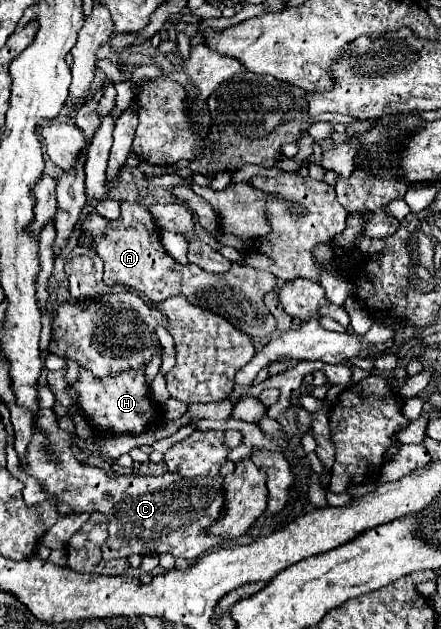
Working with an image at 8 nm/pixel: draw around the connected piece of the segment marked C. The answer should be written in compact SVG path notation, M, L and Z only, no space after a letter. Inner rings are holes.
M42 408L38 411L38 425L46 429L46 437L50 437L50 449L54 449L58 461L50 461L50 457L42 453L42 437L32 437L26 449L26 463L20 463L20 469L36 477L48 495L56 497L60 503L64 501L66 505L70 505L72 511L100 511L110 517L110 537L102 543L102 557L106 561L128 557L132 553L170 553L174 557L196 559L204 551L224 543L222 537L212 537L204 533L204 529L214 523L214 519L218 519L224 505L222 477L194 481L166 473L160 477L118 475L114 479L108 479L104 469L84 465L74 457L71 451L71 435L58 427L56 416L51 409Z

